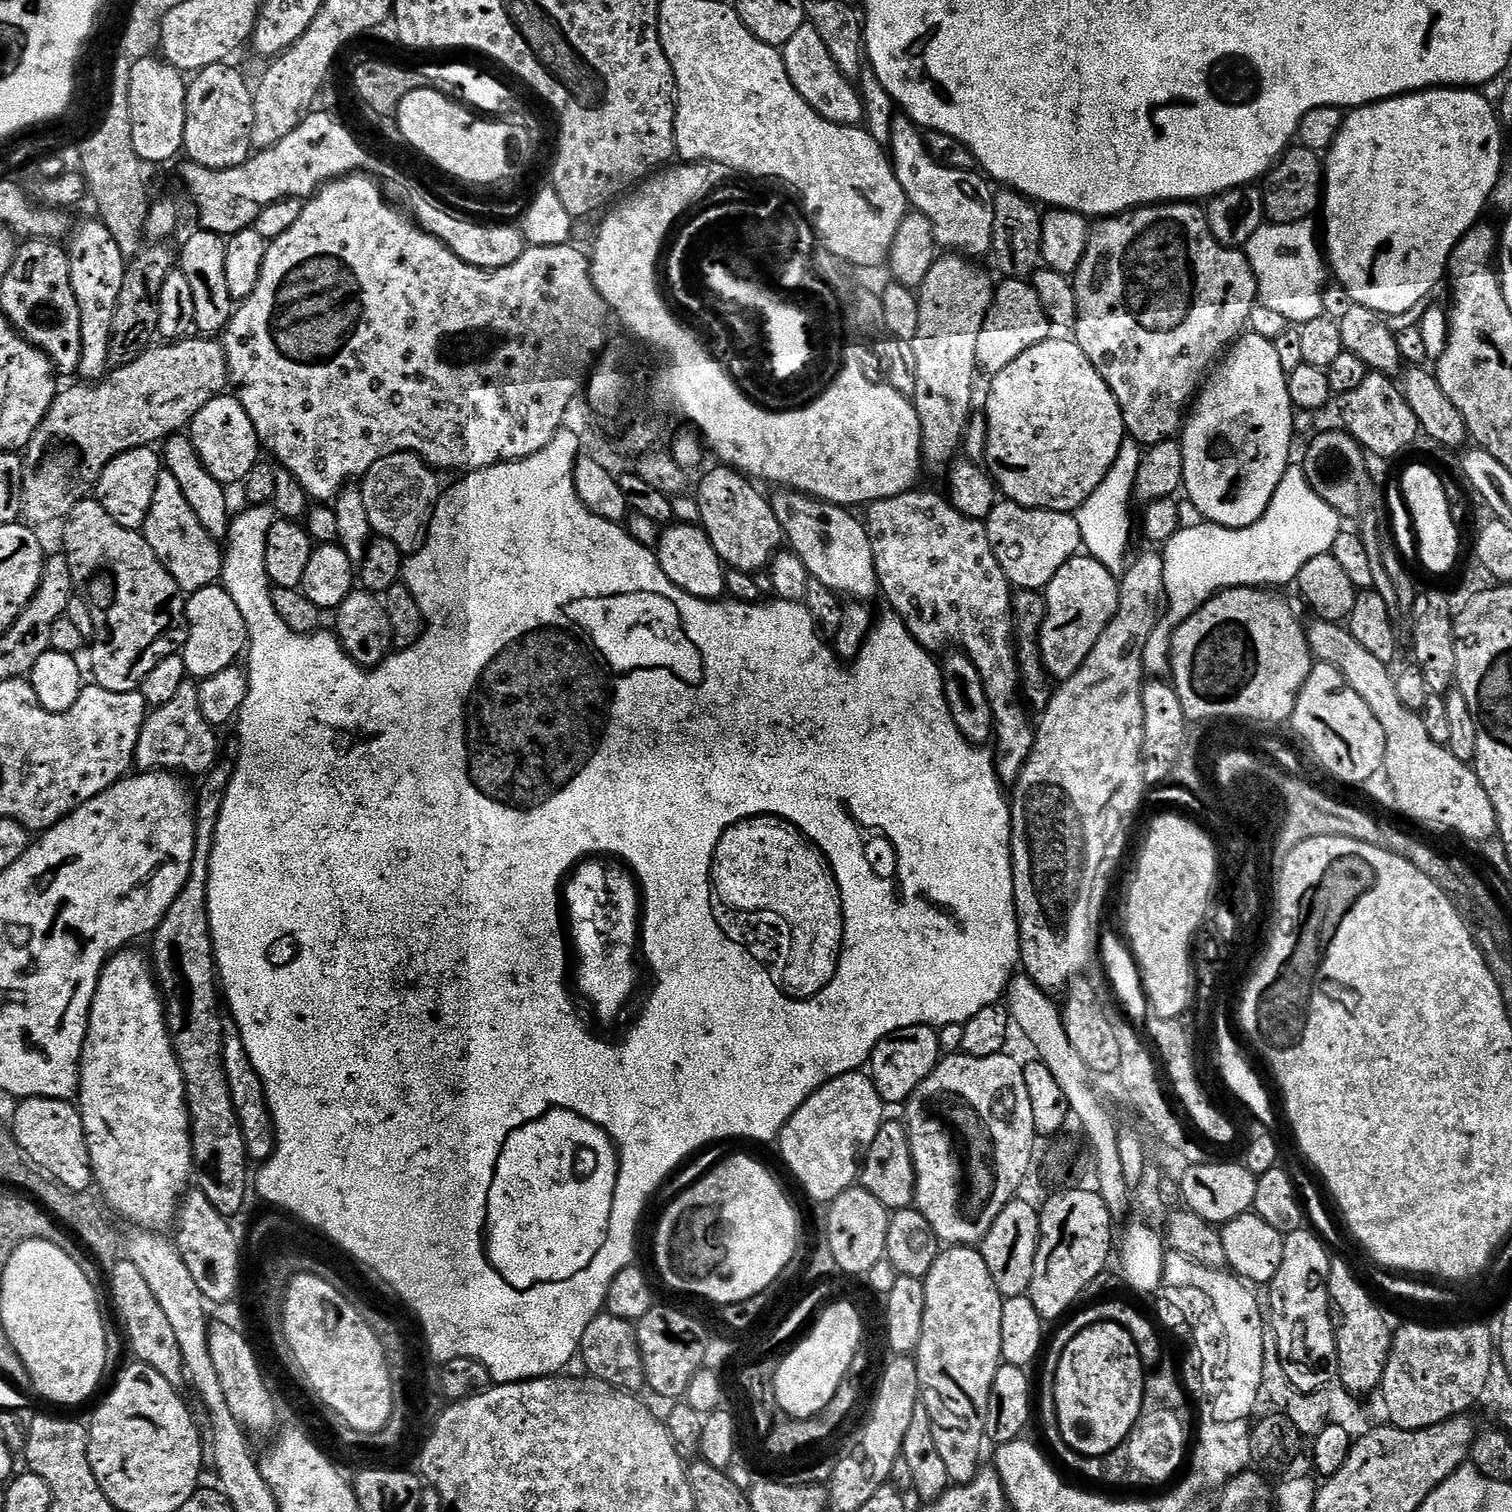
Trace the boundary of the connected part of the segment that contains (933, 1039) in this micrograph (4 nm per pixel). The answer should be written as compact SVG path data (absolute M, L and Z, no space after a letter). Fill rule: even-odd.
M928 1024L906 1026L876 1043L870 1061L870 1075L885 1105L903 1105L922 1086L924 1079L942 1059L940 1033Z

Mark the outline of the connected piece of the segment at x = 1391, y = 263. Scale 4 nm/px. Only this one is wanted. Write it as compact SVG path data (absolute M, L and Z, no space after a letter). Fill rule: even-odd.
M1445 86L1442 88L1426 88L1423 92L1407 92L1405 96L1391 96L1389 100L1380 100L1377 104L1366 104L1363 108L1353 108L1345 115L1344 125L1340 128L1340 133L1332 147L1326 153L1326 171L1324 173L1324 194L1322 197L1322 216L1324 212L1324 226L1322 222L1322 236L1325 240L1328 239L1328 250L1326 246L1326 260L1330 265L1331 275L1336 275L1338 283L1344 287L1344 292L1349 296L1349 301L1352 304L1361 304L1366 306L1366 310L1374 310L1379 312L1385 318L1393 318L1392 316L1400 316L1403 312L1408 312L1411 308L1416 308L1428 295L1432 292L1432 287L1439 282L1440 279L1445 279L1448 261L1452 258L1452 251L1455 250L1456 244L1466 233L1472 229L1472 225L1481 219L1480 211L1489 207L1489 200L1491 198L1491 191L1495 189L1495 184L1498 182L1502 173L1502 166L1500 163L1504 160L1504 136L1505 133L1500 127L1500 117L1497 109L1483 96L1483 91L1473 90L1470 88L1453 88Z

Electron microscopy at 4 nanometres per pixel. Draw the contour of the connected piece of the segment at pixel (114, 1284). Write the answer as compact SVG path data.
M122 1258L110 1270L110 1286L112 1298L124 1318L128 1338L135 1354L133 1356L139 1363L146 1364L162 1374L171 1385L183 1387L186 1382L186 1373L182 1354L178 1347L178 1338L175 1337L167 1315L163 1313L162 1306L154 1297L154 1292L146 1283L146 1278L138 1271L138 1266L127 1258Z

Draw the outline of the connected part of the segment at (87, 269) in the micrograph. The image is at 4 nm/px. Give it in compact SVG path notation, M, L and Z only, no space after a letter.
M99 218L84 220L77 228L75 225L66 251L70 262L70 286L74 286L78 314L82 317L82 358L78 372L84 375L81 377L85 381L95 382L104 379L110 368L111 332L114 330L114 314L122 289L126 258L114 234Z

